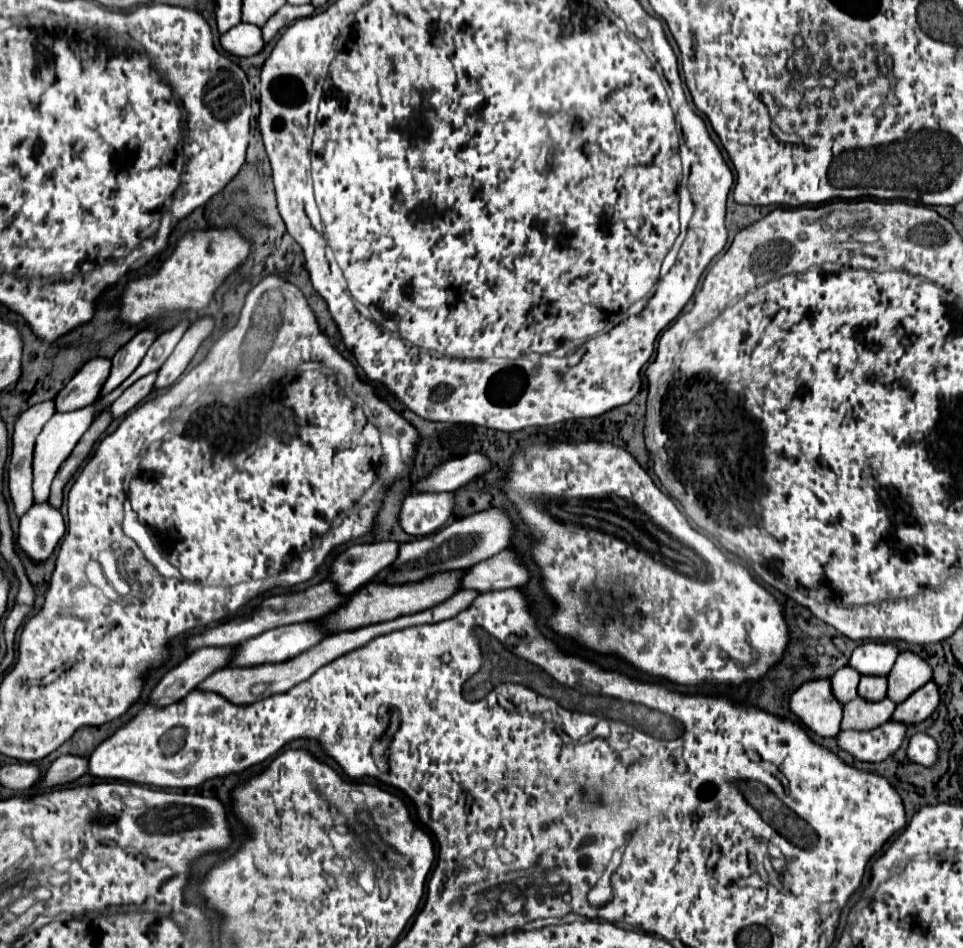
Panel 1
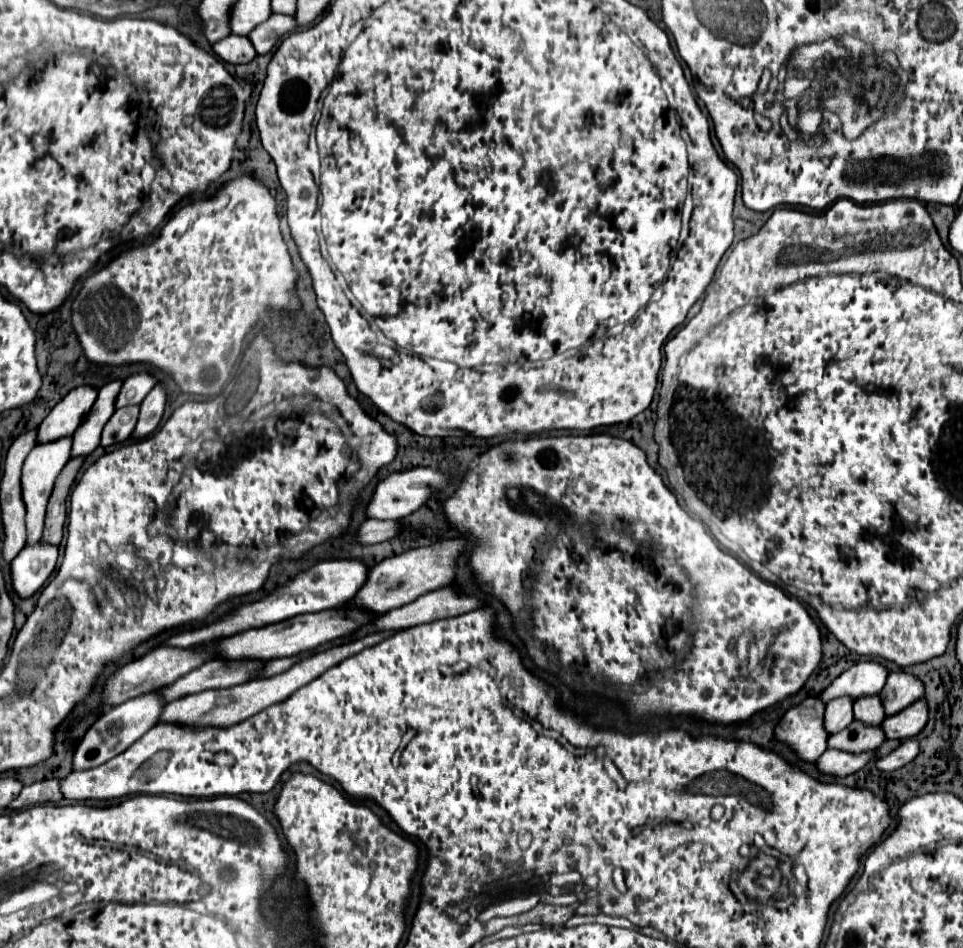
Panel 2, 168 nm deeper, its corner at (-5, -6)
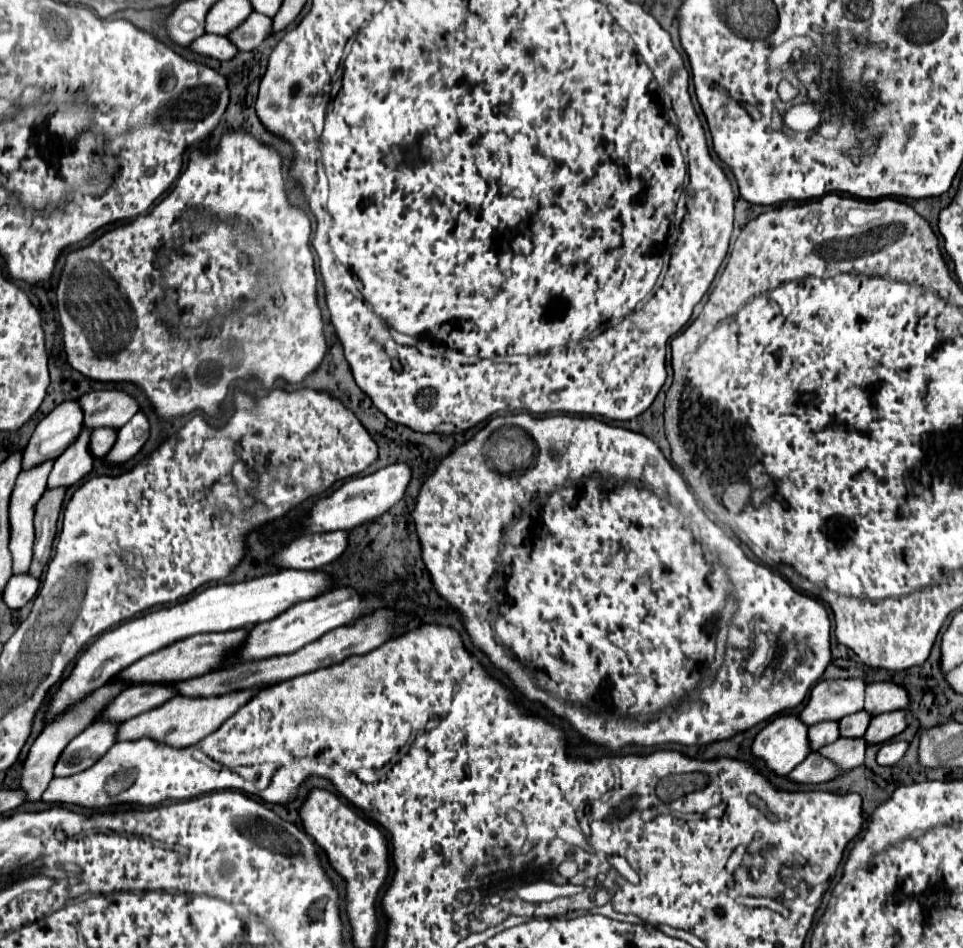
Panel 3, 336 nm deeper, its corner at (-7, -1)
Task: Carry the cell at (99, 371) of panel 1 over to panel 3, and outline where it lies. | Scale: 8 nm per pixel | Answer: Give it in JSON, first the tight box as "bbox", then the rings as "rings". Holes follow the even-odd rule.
{"bbox":[23,401,83,469],"rings":[[[63,401],[35,427],[29,445],[23,451],[23,469],[35,467],[47,459],[57,459],[79,435],[83,427],[83,409],[79,401]]]}

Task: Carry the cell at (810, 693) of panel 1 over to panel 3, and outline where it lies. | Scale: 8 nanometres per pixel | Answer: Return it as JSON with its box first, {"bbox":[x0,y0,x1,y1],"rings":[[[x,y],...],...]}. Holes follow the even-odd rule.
{"bbox":[751,715,813,775],"rings":[[[781,715],[759,731],[751,751],[777,775],[789,775],[813,753],[807,743],[807,731],[809,727],[799,715]]]}

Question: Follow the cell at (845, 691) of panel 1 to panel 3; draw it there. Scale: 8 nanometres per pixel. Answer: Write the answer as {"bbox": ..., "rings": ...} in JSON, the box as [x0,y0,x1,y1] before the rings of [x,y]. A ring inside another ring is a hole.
{"bbox":[809,723,839,751],"rings":[[[817,723],[815,727],[809,727],[809,743],[813,751],[819,751],[819,747],[829,745],[839,739],[839,725],[835,723]]]}

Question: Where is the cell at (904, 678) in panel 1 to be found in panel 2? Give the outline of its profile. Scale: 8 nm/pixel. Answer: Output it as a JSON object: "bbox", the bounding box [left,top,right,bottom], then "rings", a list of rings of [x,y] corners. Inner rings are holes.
{"bbox":[879,672,923,716],"rings":[[[891,672],[883,690],[879,692],[879,698],[883,702],[885,716],[893,716],[923,698],[923,682],[913,674]]]}

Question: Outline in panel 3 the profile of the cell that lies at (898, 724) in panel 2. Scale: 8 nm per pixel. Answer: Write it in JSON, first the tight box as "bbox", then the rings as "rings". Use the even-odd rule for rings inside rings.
{"bbox":[865,711,909,745],"rings":[[[895,711],[895,713],[883,713],[871,719],[869,729],[865,733],[865,741],[869,745],[873,743],[885,743],[893,737],[897,737],[899,733],[903,733],[907,729],[907,713],[909,711]]]}

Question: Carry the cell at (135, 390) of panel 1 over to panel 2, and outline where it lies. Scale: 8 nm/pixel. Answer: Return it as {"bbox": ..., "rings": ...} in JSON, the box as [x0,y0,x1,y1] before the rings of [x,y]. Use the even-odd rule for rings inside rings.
{"bbox":[101,406,139,448],"rings":[[[125,406],[125,408],[115,410],[111,420],[103,428],[101,446],[107,448],[111,444],[119,444],[127,440],[137,424],[137,416],[139,416],[139,406]]]}

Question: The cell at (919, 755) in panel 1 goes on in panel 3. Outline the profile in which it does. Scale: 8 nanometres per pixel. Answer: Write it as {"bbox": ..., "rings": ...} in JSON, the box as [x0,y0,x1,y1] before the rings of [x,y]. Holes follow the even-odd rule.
{"bbox":[877,741,909,767],"rings":[[[889,741],[889,743],[883,743],[879,753],[877,753],[877,763],[883,765],[883,767],[895,765],[905,755],[907,747],[909,747],[907,741]]]}

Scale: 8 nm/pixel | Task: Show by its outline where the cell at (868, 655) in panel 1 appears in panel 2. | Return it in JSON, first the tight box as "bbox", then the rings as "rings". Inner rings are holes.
{"bbox":[819,662,887,704],"rings":[[[859,662],[851,666],[847,672],[843,672],[839,678],[835,678],[819,694],[819,700],[827,704],[841,696],[849,696],[853,700],[863,696],[877,696],[885,686],[885,680],[887,680],[887,670],[881,664]]]}

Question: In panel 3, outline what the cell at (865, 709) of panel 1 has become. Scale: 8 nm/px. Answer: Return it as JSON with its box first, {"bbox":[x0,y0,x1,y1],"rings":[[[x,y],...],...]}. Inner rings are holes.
{"bbox":[819,737,867,771],"rings":[[[839,737],[835,743],[823,747],[823,751],[819,751],[819,753],[825,755],[827,759],[831,759],[833,763],[837,763],[843,771],[849,771],[863,763],[865,749],[867,749],[867,743],[863,737],[859,737],[859,739],[841,739]]]}

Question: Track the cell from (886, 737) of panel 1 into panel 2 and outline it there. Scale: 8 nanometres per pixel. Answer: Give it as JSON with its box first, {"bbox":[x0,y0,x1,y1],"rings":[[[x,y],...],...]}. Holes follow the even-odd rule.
{"bbox":[815,750,873,778],"rings":[[[827,750],[815,764],[817,764],[817,770],[825,776],[845,778],[845,776],[861,770],[871,758],[873,758],[873,752],[865,752],[863,756],[851,756],[849,752]]]}

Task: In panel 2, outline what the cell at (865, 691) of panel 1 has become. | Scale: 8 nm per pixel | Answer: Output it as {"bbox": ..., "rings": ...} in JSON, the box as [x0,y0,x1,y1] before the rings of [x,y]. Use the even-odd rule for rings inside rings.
{"bbox":[853,696,885,726],"rings":[[[867,696],[853,704],[855,720],[863,722],[865,726],[879,726],[885,720],[885,712],[881,708],[879,696]]]}

